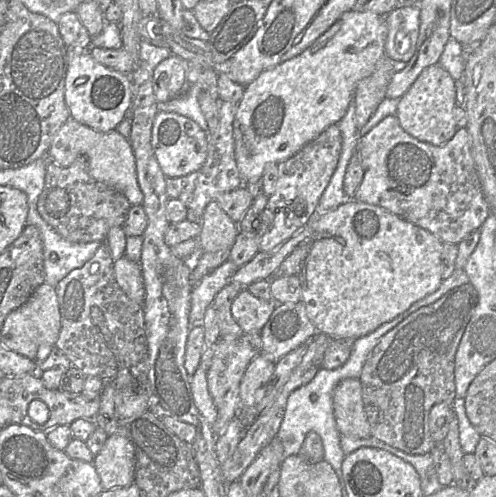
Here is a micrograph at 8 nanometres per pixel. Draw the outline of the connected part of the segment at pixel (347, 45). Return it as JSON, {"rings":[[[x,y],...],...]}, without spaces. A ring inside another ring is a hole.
{"rings":[[[349,10],[344,12],[334,24],[318,37],[309,47],[300,54],[283,61],[282,63],[263,71],[255,80],[245,87],[242,99],[237,104],[237,110],[233,121],[234,154],[238,172],[243,183],[253,182],[262,177],[266,166],[270,163],[285,161],[299,152],[306,144],[317,138],[327,127],[338,124],[345,115],[350,103],[354,100],[354,93],[360,80],[371,75],[377,62],[385,55],[385,42],[388,34],[388,26],[385,15],[379,15],[371,11]]]}

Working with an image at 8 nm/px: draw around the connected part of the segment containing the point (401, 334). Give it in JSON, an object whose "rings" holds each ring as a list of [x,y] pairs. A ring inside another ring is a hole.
{"rings":[[[470,282],[462,284],[433,304],[412,313],[381,338],[367,358],[360,376],[364,409],[373,437],[412,455],[428,454],[437,445],[430,432],[429,413],[435,404],[454,402],[455,354],[477,303],[475,287]]]}

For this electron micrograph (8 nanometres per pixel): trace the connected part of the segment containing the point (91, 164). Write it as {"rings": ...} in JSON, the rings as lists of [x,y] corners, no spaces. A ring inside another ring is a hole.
{"rings":[[[69,117],[55,134],[47,156],[48,160],[60,167],[69,167],[77,158],[83,157],[92,178],[121,192],[131,206],[141,205],[143,202],[131,143],[116,129],[108,132],[97,131]]]}

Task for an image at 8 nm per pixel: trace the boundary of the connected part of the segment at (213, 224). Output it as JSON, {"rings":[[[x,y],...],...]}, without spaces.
{"rings":[[[216,201],[207,204],[198,236],[198,244],[204,252],[231,249],[238,232],[238,224],[232,221]]]}

